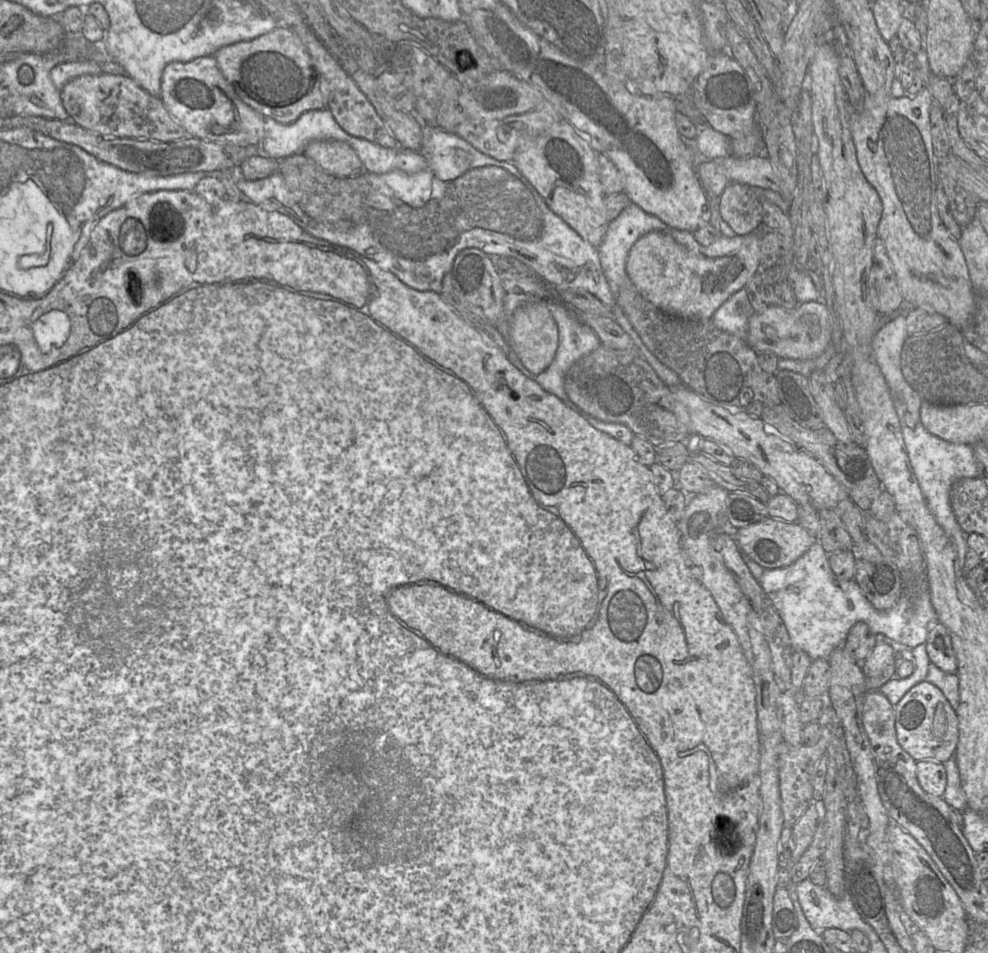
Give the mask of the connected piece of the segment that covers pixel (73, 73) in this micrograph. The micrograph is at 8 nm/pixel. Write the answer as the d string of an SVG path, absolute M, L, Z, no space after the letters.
M91 60L66 61L53 67L50 77L54 86L61 91L72 79L82 75L98 75L100 73L125 75L124 69L113 61L98 63Z

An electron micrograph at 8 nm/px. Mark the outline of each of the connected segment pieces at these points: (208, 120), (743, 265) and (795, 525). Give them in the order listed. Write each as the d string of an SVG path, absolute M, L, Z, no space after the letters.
M214 56L167 64L161 78L159 97L188 137L236 146L259 147L258 153L263 154L264 116L237 96L220 71Z
M652 231L635 242L626 261L626 273L638 292L660 310L682 319L710 320L714 312L735 292L744 288L749 280L760 271L759 233L754 232L743 246L730 255L709 258L688 250L671 235Z
M770 516L748 526L741 527L736 531L734 539L743 553L765 569L790 566L817 542L817 537L811 534L799 522L786 522Z

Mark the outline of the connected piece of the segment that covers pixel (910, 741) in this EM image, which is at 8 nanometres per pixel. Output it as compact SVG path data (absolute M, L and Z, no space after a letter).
M924 680L912 687L894 706L898 743L918 761L945 763L954 757L959 740L959 724L955 709L943 692Z

